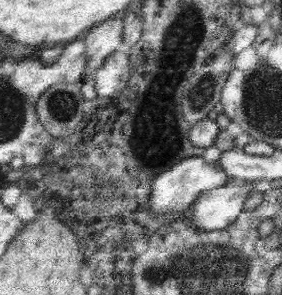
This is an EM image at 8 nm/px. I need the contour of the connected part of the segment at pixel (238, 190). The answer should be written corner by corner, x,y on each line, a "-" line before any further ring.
231,179
223,187
204,191
182,218
191,220
193,226
203,231
227,230
246,210
245,203
252,191
252,185
237,185

